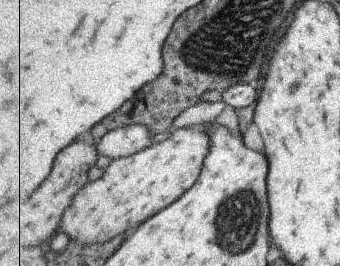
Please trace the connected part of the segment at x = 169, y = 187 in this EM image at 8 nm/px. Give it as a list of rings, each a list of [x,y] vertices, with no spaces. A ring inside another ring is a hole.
[[[193,125],[187,128],[178,128],[164,141],[149,146],[147,150],[143,150],[139,154],[114,160],[109,168],[105,169],[101,178],[89,181],[89,184],[77,194],[72,208],[65,213],[64,220],[61,221],[61,230],[65,232],[69,241],[75,240],[83,246],[93,246],[93,244],[107,244],[113,238],[126,236],[135,229],[139,229],[149,218],[153,218],[158,212],[177,202],[193,188],[204,169],[209,148],[211,148],[209,132],[203,128],[203,125]]]

